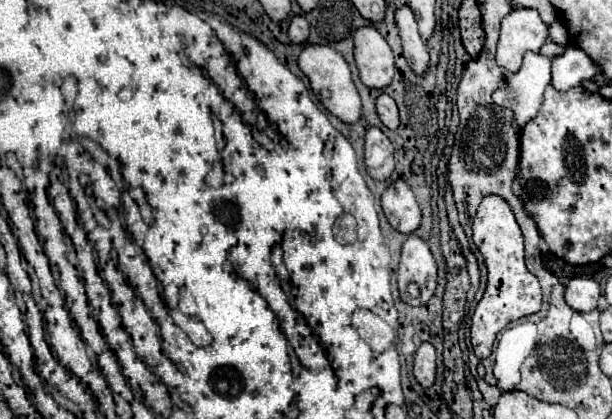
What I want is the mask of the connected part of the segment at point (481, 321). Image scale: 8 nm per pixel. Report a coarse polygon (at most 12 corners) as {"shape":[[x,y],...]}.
{"shape":[[485,196],[473,240],[489,270],[471,344],[487,358],[513,320],[539,312],[523,234],[501,196]]}

